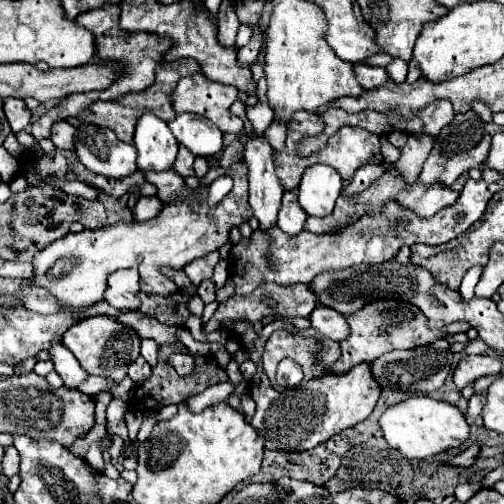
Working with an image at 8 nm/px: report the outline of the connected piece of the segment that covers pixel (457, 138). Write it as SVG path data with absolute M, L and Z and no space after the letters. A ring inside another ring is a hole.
M468 111L468 113L460 113L456 115L442 131L440 135L436 137L436 145L434 149L430 151L424 167L422 167L422 173L420 173L420 179L424 183L432 183L432 181L440 181L444 185L452 185L464 171L470 171L472 167L480 167L490 151L490 141L492 141L492 135L496 135L502 127L496 125L496 123L484 123L474 111Z

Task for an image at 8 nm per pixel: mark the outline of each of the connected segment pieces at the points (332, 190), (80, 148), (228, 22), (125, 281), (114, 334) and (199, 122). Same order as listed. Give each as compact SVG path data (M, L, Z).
M312 165L304 171L298 187L300 207L312 217L326 217L332 213L342 187L344 181L336 169L330 165Z
M82 125L74 137L78 161L94 173L106 177L126 177L136 167L136 147L122 143L112 129Z
M222 1L220 11L218 11L218 39L220 39L220 43L232 47L238 27L240 27L240 21L238 21L234 9L228 9L228 5L224 5L224 1Z
M120 269L108 279L104 301L120 311L132 311L140 305L138 299L138 273L136 269Z
M90 317L78 321L64 333L62 343L74 353L86 373L100 375L116 383L128 373L128 365L140 355L140 337L130 327L118 323L112 317Z
M176 115L176 119L168 121L168 127L174 133L176 141L180 145L186 145L186 149L190 149L194 155L214 157L222 151L222 131L202 115Z

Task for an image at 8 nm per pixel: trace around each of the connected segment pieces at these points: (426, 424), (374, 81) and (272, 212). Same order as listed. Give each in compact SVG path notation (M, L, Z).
M410 397L384 411L380 427L390 447L398 449L406 459L426 459L436 453L460 447L468 435L470 427L464 415L450 403L436 401L432 397Z
M354 65L354 73L356 73L356 81L364 87L364 89L374 89L378 85L382 85L384 81L388 81L388 73L384 67L370 67L370 65Z
M264 137L250 139L244 145L244 161L248 165L250 179L250 207L258 219L258 229L272 229L276 225L276 215L284 195L282 185L274 173L272 147Z

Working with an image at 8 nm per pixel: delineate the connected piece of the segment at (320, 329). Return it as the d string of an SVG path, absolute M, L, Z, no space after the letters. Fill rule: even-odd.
M316 307L310 313L310 323L312 323L312 329L320 337L328 337L328 339L334 339L334 341L342 341L350 333L346 317L336 313L334 309L328 309L328 307L320 307L320 309Z

